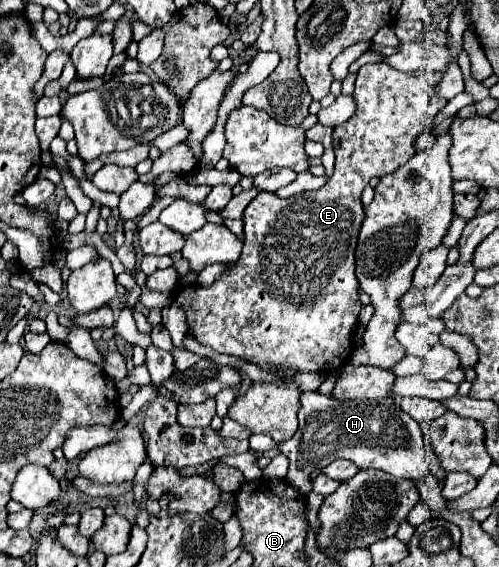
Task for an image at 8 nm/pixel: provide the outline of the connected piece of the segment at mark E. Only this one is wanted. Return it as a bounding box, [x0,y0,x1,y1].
[175,64,445,374]

